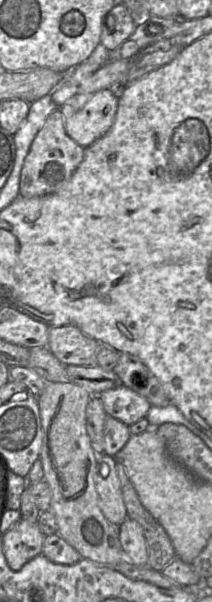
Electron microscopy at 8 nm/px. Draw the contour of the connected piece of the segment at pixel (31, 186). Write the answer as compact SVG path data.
M59 108L46 119L33 139L21 169L19 196L40 197L59 191L82 162L85 148L77 144L65 132L63 115Z

